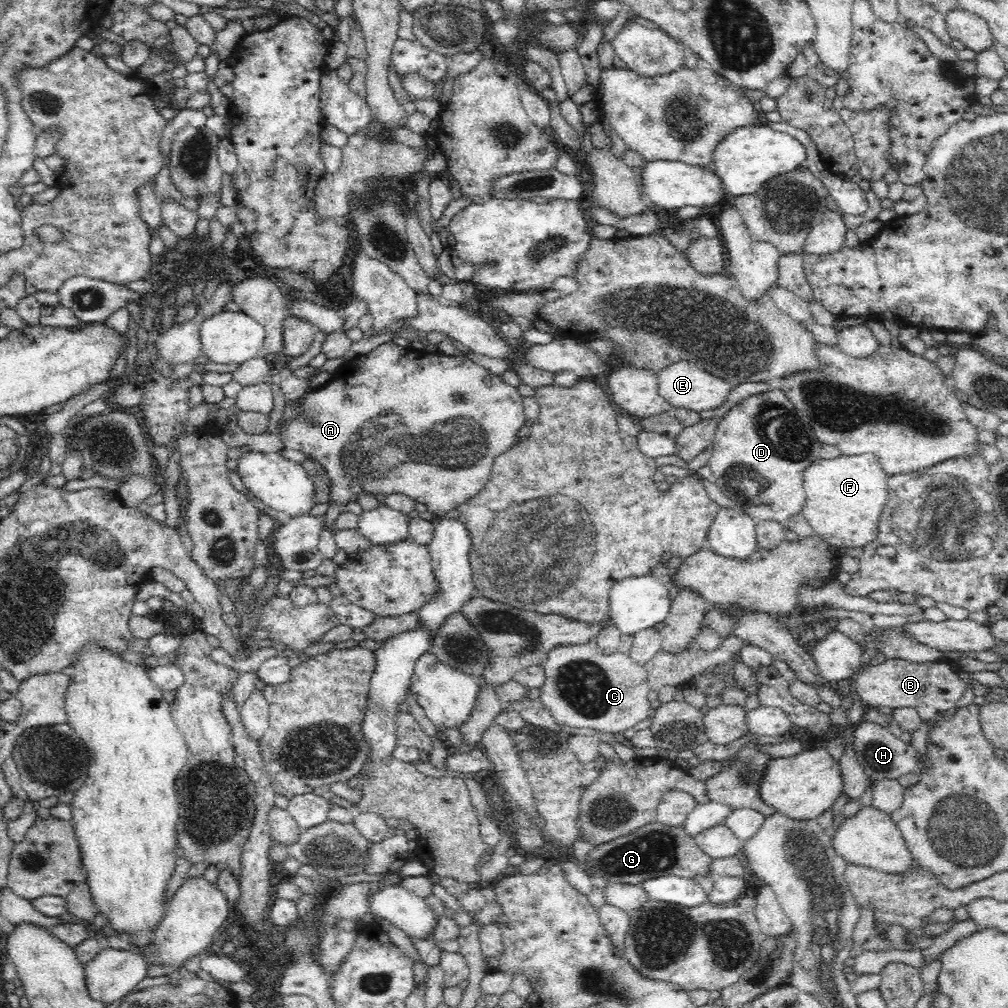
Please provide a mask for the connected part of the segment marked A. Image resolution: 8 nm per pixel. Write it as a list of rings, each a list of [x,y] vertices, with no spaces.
[[[393,340],[374,348],[368,354],[360,354],[346,361],[335,370],[332,378],[324,386],[315,391],[306,391],[298,398],[298,401],[300,401],[298,405],[302,403],[300,410],[298,410],[298,416],[292,422],[279,425],[275,429],[275,433],[282,439],[285,448],[300,450],[307,459],[315,460],[327,472],[331,480],[328,503],[336,502],[343,509],[343,506],[348,502],[357,502],[358,494],[362,494],[362,492],[374,494],[374,496],[398,493],[405,494],[417,503],[425,504],[427,510],[434,516],[442,517],[449,510],[454,510],[454,508],[478,494],[490,480],[494,458],[506,452],[517,442],[516,434],[527,420],[523,400],[524,396],[516,387],[508,385],[498,375],[474,363],[471,359],[468,359],[466,354],[448,356],[440,352],[429,353],[418,346],[410,346],[399,340]]]

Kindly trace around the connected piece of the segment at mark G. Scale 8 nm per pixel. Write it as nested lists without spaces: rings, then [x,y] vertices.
[[[652,822],[630,834],[618,836],[614,840],[596,845],[586,856],[585,868],[594,877],[611,883],[640,885],[650,878],[676,876],[679,878],[712,878],[710,858],[698,845],[695,837],[682,827],[662,825]]]

